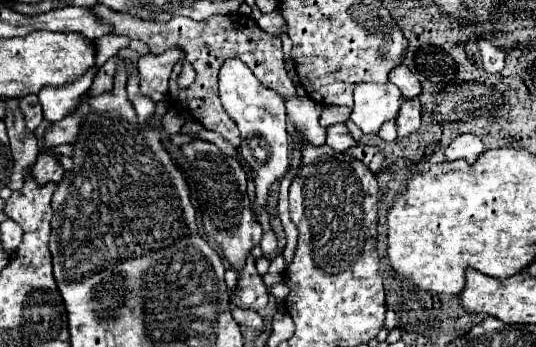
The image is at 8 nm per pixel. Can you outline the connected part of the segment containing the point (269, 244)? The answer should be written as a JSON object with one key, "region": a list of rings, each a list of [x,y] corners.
{"region":[[[266,230],[266,232],[264,232],[260,246],[262,246],[262,250],[264,250],[264,256],[268,256],[270,252],[277,250],[277,237],[276,234],[274,234],[274,230]]]}

